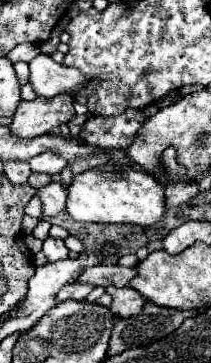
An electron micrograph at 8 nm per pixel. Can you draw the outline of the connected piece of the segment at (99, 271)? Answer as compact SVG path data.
M96 265L86 267L82 275L76 279L76 283L90 283L90 285L114 285L114 287L126 287L136 275L134 267L120 267L120 265Z

